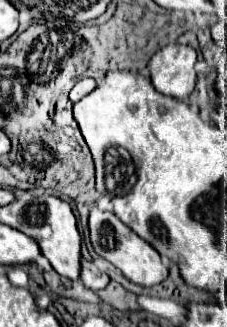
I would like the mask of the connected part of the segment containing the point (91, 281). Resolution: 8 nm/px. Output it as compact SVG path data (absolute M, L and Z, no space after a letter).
M86 249L82 251L82 261L80 261L80 265L82 265L82 269L80 269L80 279L82 279L82 283L84 283L88 289L100 291L100 289L104 289L104 287L108 285L108 281L110 281L108 275L94 265L94 261L92 261L92 257L90 257L90 253L88 253Z

